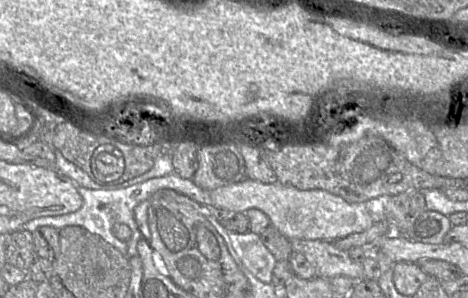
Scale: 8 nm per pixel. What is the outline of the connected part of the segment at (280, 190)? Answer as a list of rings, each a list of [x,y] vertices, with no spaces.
[[[245,178],[240,182],[211,190],[209,194],[213,206],[226,209],[229,212],[245,213],[249,209],[258,209],[262,211],[268,216],[270,224],[291,241],[335,241],[353,233],[363,232],[364,230],[370,228],[379,217],[379,205],[365,202],[352,203],[326,190],[299,190],[294,186],[282,184],[278,181],[262,183]]]

